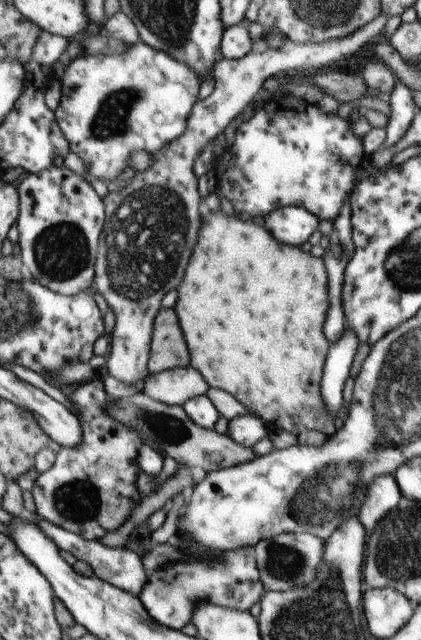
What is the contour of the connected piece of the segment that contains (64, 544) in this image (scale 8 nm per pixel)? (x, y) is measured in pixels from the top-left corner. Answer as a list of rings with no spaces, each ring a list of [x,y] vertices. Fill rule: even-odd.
[[[34,512],[32,522],[36,522],[36,524],[46,533],[46,536],[49,536],[58,545],[58,548],[70,559],[86,561],[90,564],[94,569],[96,577],[112,583],[118,588],[136,596],[142,594],[142,589],[149,579],[149,572],[144,568],[142,554],[140,554],[137,549],[132,547],[132,552],[130,552],[130,550],[128,550],[128,548],[130,548],[129,545],[120,547],[119,549],[107,548],[102,542],[88,540],[79,533],[69,531],[63,526],[57,525],[54,521],[40,517],[38,512]]]

